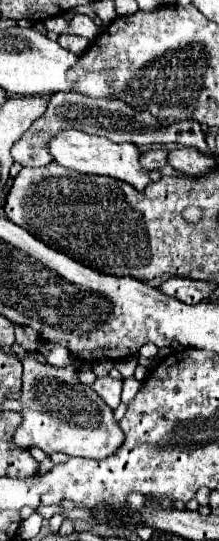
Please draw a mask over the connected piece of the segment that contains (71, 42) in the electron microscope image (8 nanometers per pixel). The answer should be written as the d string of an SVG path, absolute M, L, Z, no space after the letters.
M59 36L59 40L57 40L65 50L71 50L73 54L83 54L85 50L87 50L87 46L89 46L89 40L85 40L85 38L81 38L81 36Z

